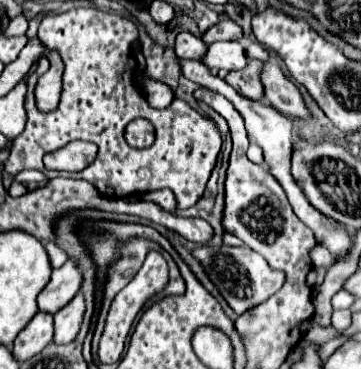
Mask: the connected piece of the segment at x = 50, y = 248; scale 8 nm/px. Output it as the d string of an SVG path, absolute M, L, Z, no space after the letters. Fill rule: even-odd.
M46 243L46 251L48 251L48 257L50 257L50 263L52 263L52 269L58 269L66 263L66 253L62 249L58 249L54 243Z

